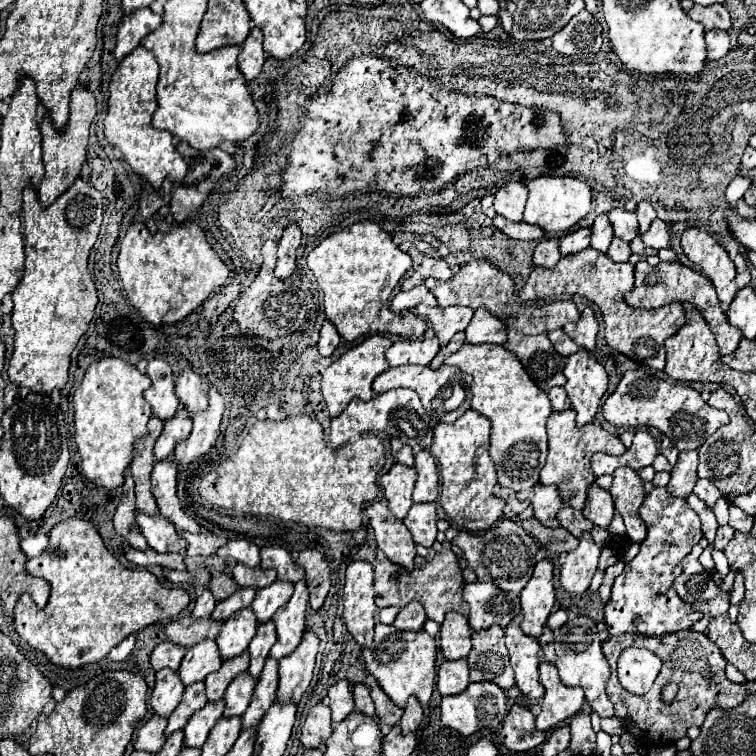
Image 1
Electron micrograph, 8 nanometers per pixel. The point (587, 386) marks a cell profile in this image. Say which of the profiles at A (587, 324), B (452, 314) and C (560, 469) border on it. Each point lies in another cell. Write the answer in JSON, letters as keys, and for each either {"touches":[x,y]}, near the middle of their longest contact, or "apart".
{"A":{"touches":[587,349]},"B":"apart","C":{"touches":[575,419]}}

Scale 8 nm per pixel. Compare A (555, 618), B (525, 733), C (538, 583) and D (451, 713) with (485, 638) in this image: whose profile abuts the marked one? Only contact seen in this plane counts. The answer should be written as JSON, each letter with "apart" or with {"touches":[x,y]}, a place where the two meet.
{"A":"apart","B":"apart","C":"apart","D":{"touches":[492,682]}}

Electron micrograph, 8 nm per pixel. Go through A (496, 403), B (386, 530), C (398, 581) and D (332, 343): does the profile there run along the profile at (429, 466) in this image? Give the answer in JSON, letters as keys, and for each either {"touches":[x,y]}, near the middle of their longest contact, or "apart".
{"A":"apart","B":"apart","C":"apart","D":"apart"}

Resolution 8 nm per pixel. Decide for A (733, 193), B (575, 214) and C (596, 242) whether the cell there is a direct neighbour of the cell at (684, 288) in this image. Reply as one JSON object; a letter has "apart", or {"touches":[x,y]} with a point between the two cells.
{"A":"apart","B":"apart","C":"apart"}

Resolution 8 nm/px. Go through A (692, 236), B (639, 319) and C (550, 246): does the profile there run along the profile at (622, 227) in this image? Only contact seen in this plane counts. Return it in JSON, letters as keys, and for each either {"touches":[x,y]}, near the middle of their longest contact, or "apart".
{"A":"apart","B":"apart","C":"apart"}

